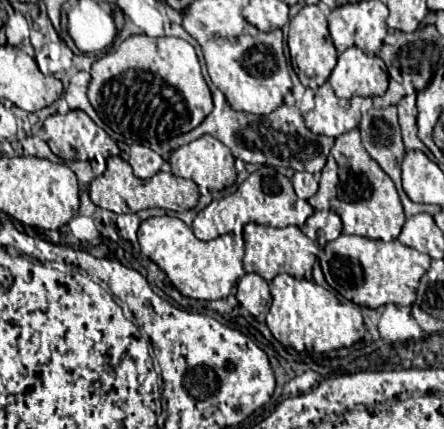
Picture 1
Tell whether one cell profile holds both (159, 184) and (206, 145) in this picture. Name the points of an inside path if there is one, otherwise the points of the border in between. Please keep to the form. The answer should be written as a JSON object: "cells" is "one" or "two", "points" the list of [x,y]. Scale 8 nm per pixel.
{"cells":"two","points":[[171,172],[175,176],[193,180],[202,191]]}

